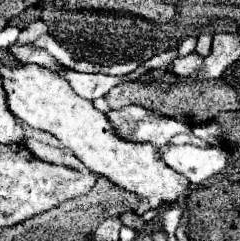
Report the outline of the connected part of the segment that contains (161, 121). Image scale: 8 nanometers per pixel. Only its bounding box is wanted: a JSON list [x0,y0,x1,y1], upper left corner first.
[106,106,192,146]

